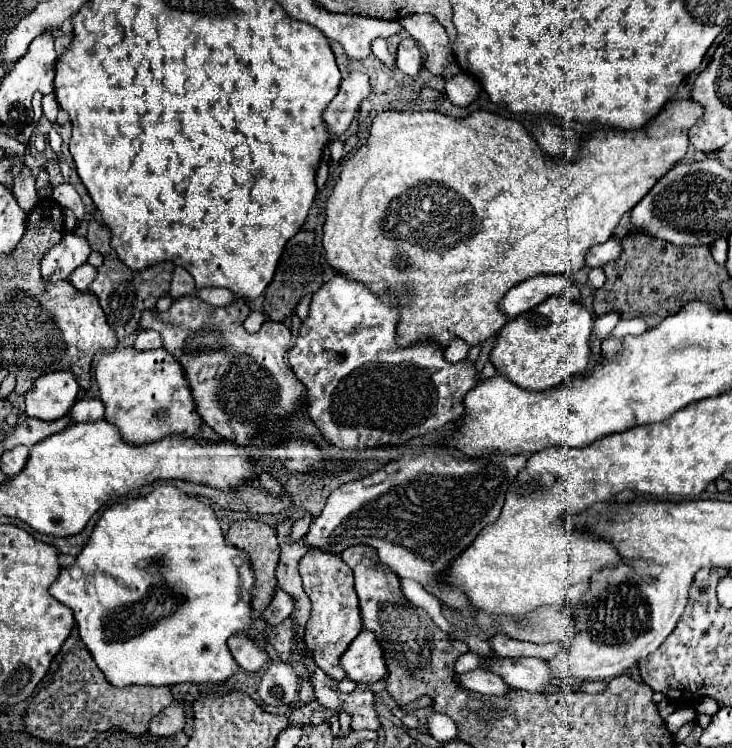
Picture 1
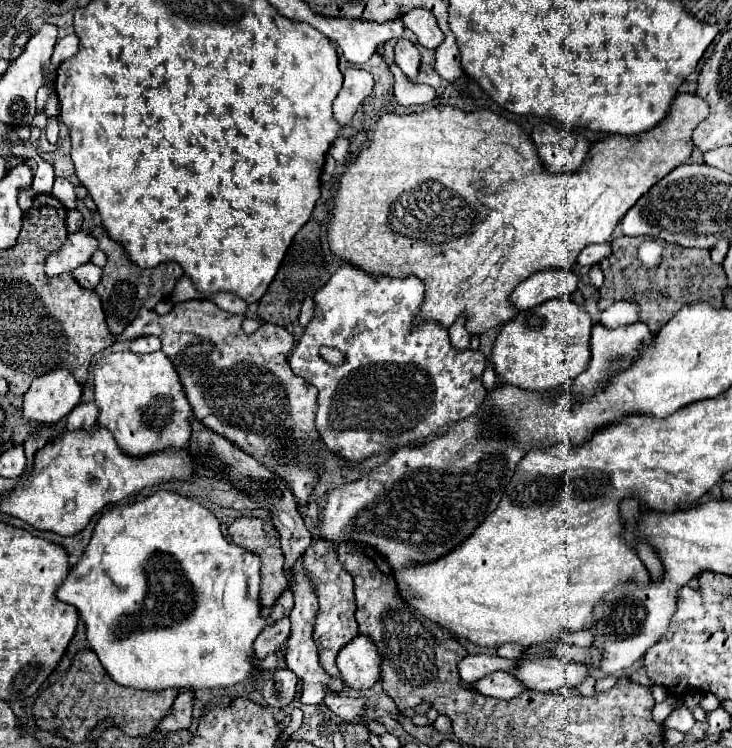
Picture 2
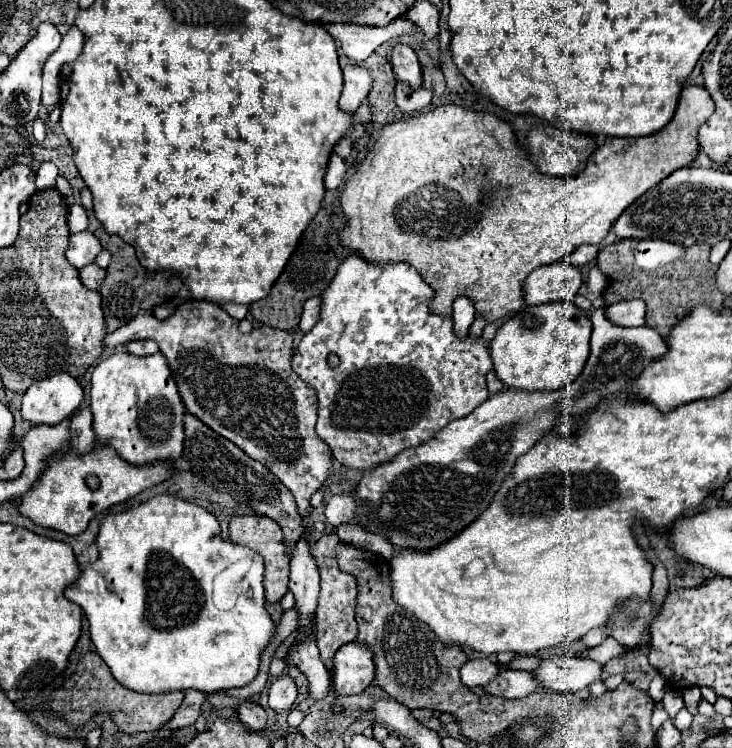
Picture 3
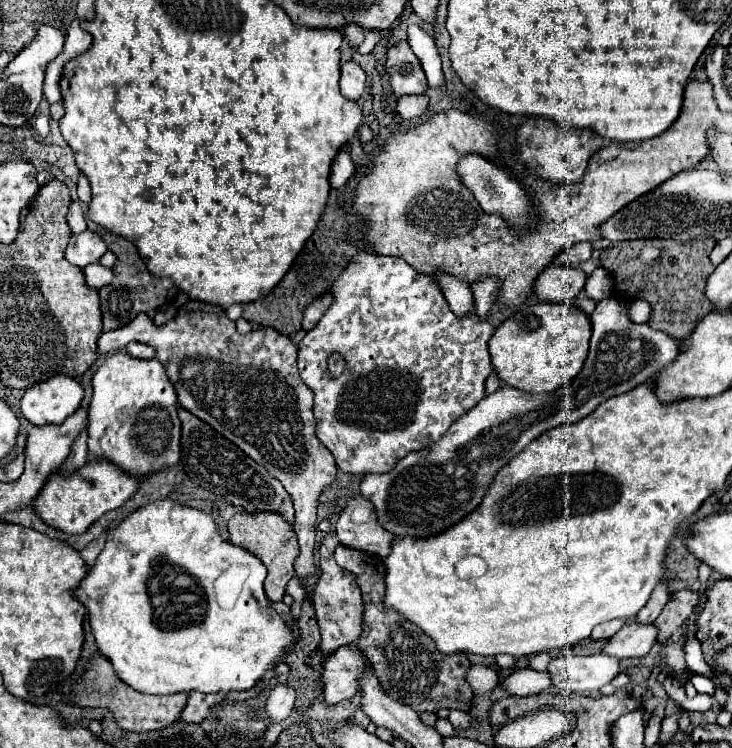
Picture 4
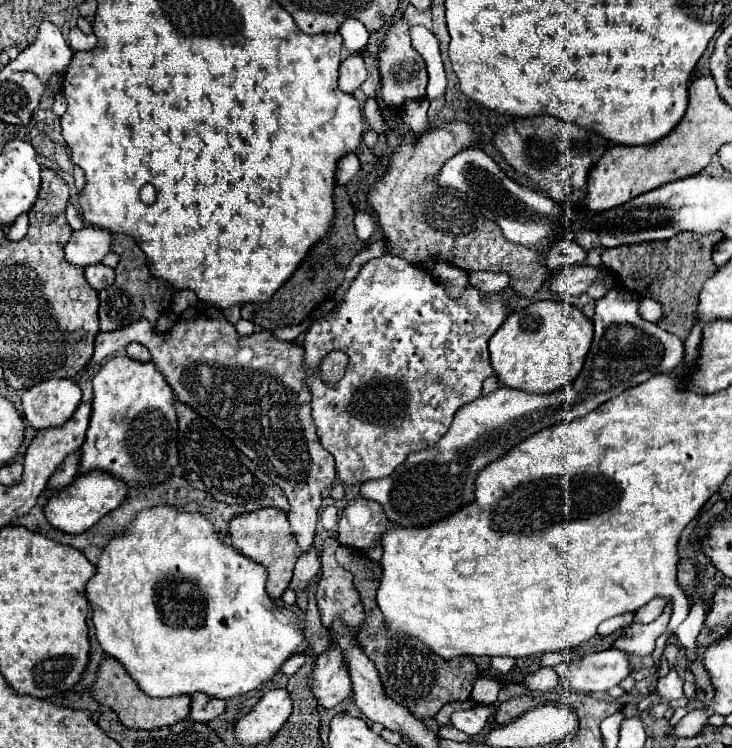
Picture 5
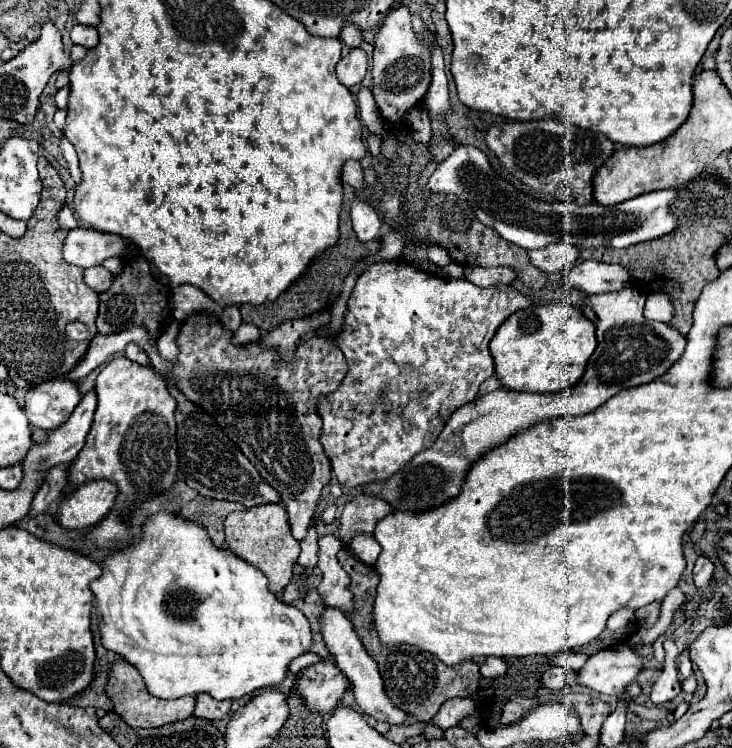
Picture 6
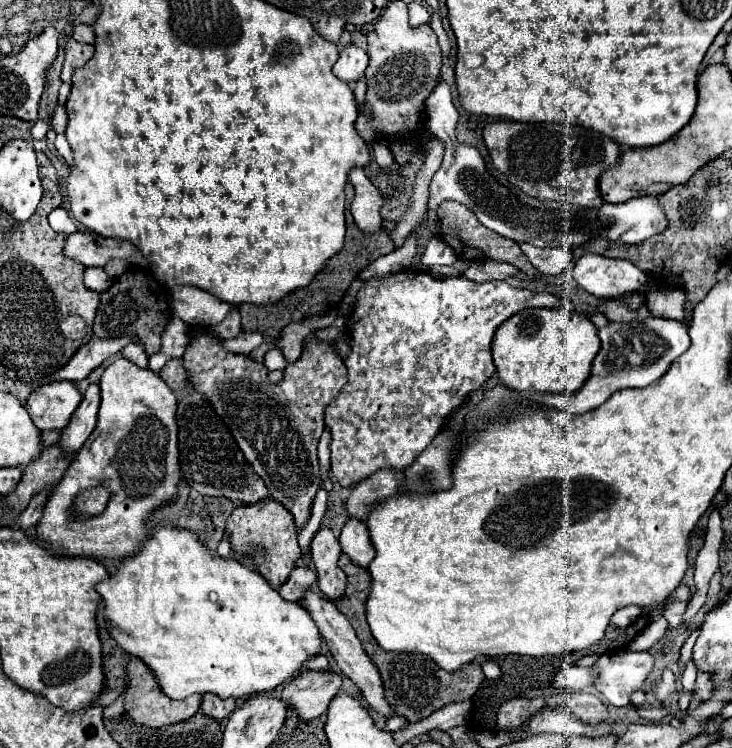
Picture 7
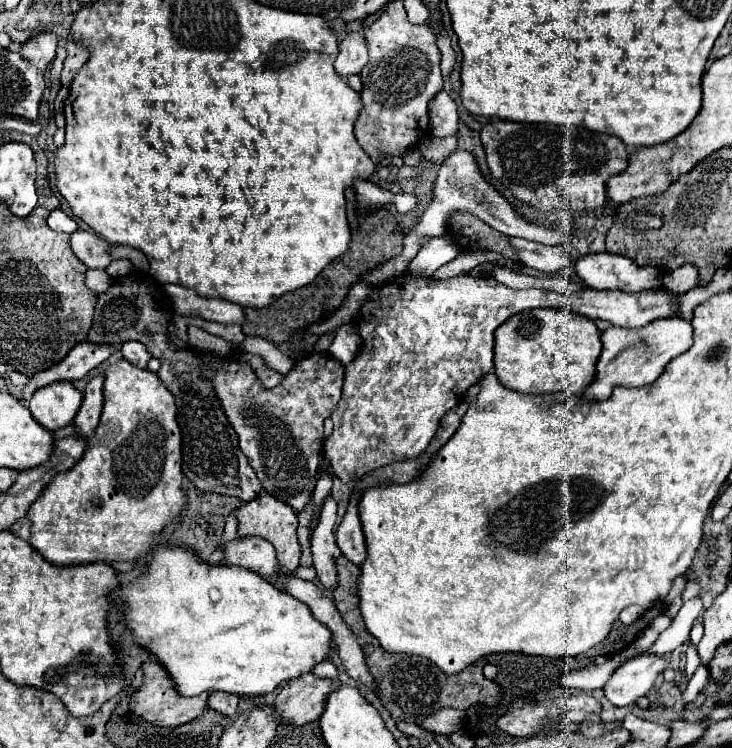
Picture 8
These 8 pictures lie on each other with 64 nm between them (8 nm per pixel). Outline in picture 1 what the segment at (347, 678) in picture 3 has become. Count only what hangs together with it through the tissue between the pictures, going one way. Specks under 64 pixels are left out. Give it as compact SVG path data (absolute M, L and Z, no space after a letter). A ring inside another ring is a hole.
M362 630L350 644L348 652L342 656L342 668L350 680L364 686L374 684L388 674L382 648L372 630Z

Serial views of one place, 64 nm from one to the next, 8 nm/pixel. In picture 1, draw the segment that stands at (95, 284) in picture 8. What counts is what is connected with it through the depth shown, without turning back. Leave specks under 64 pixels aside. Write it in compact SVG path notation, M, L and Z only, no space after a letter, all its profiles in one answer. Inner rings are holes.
M84 264L84 266L76 268L76 272L72 272L72 276L68 278L68 282L70 282L76 290L84 292L84 290L88 290L88 284L92 284L94 278L96 278L96 268L90 266L90 264Z

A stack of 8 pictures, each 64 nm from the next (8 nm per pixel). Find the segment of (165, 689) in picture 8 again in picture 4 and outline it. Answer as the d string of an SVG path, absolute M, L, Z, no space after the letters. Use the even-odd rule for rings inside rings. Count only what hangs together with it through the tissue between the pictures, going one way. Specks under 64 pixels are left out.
M96 654L90 662L90 666L84 670L84 678L74 684L74 688L68 694L68 702L80 708L108 708L118 726L122 730L132 730L132 732L150 732L150 730L160 730L170 726L172 722L178 720L184 704L186 704L186 694L172 694L172 696L148 696L140 694L132 688L126 688L122 680L118 680L112 664L102 654Z

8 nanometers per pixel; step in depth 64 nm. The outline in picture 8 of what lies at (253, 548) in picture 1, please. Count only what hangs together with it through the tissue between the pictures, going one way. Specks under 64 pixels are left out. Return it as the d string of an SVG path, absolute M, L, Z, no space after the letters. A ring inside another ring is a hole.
M262 492L256 500L246 502L240 508L236 508L236 518L238 518L238 536L240 538L258 536L258 538L268 540L276 548L276 562L278 562L278 570L282 574L292 574L298 568L298 562L300 562L300 544L296 538L298 518L296 518L296 512L292 512L288 508L288 504Z

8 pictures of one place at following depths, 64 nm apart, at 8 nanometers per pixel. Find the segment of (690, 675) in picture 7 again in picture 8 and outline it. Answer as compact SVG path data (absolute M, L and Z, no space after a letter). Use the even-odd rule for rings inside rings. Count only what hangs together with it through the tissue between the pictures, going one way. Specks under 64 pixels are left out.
M688 646L688 650L686 650L686 678L692 678L692 674L696 672L696 668L698 668L698 664L700 664L700 658L696 656L696 648L694 646Z

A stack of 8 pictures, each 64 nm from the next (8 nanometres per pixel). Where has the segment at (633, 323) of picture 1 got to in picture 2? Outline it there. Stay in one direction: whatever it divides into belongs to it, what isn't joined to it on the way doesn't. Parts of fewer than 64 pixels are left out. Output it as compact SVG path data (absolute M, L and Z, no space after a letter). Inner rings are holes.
M634 322L616 330L608 330L600 324L594 324L592 328L592 340L590 340L590 350L592 350L592 360L586 372L582 372L574 382L572 382L572 392L586 396L592 394L596 390L598 384L604 384L608 378L612 378L612 374L620 372L622 368L626 368L638 354L638 348L648 344L652 338L652 332L648 330L648 326L644 322Z

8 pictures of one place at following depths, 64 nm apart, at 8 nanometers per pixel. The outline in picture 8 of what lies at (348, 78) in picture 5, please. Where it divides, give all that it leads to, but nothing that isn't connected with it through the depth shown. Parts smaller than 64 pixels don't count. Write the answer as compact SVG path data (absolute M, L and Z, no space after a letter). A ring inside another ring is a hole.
M350 32L342 42L340 42L340 54L334 62L334 70L338 76L348 78L352 74L360 74L362 68L368 62L368 50L366 50L366 40L356 34Z

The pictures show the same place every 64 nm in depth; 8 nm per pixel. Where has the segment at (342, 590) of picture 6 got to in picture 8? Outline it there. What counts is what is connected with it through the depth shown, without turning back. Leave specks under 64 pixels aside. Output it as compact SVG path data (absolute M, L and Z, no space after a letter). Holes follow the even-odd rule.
M328 498L320 512L320 522L312 532L312 556L314 556L314 568L318 572L318 580L324 588L334 590L338 584L338 572L336 572L336 558L342 554L336 546L334 536L334 522L336 522L336 502Z

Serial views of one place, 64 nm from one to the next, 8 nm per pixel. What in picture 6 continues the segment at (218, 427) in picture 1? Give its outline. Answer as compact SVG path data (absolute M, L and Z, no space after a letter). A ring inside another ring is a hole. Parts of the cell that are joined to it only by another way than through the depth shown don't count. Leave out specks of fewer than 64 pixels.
M194 312L182 322L180 332L176 336L178 356L174 360L164 360L158 354L156 340L150 338L150 334L144 326L132 326L128 330L108 334L108 336L96 334L90 342L90 348L88 348L84 360L72 372L68 372L66 378L70 378L70 380L84 378L88 372L98 368L110 356L114 356L116 352L122 352L126 348L126 344L130 344L130 342L142 346L150 354L150 362L156 368L156 372L160 372L162 376L172 380L176 384L176 388L190 402L200 406L204 412L212 414L214 420L218 422L218 426L232 438L232 442L238 444L242 454L258 468L258 472L264 476L264 480L268 480L268 484L272 484L272 488L276 488L280 492L282 504L288 512L292 536L296 536L296 540L300 542L306 538L306 532L314 522L314 512L316 512L324 486L332 480L330 458L324 454L322 444L318 440L320 430L322 430L322 420L316 412L316 400L318 400L318 396L326 396L340 386L340 382L346 376L348 364L346 364L346 358L340 352L340 348L336 348L336 344L332 344L326 338L314 336L310 340L298 342L296 358L292 362L280 360L278 350L262 346L260 340L250 342L250 344L234 344L232 338L234 338L234 332L226 330L222 326L222 322L216 316L212 316L210 312Z

